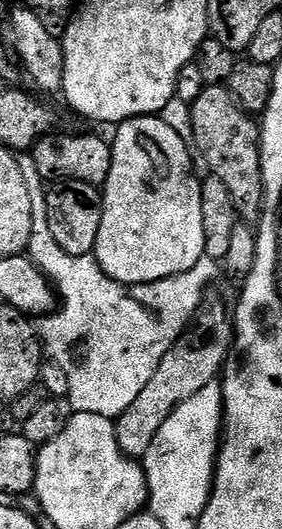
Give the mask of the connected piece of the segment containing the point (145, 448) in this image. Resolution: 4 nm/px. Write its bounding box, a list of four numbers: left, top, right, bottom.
[116,299,234,459]

